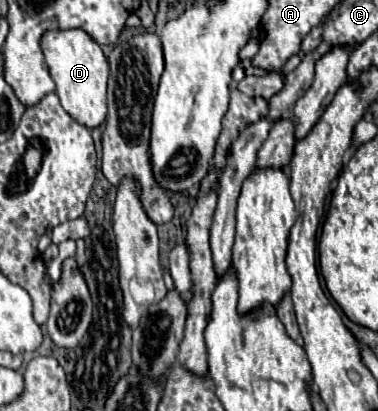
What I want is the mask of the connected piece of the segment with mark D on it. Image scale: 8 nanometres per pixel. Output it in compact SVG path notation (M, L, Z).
M56 29L46 31L40 39L40 47L56 83L56 95L62 107L82 125L98 127L106 117L106 81L108 61L100 45L82 29Z

